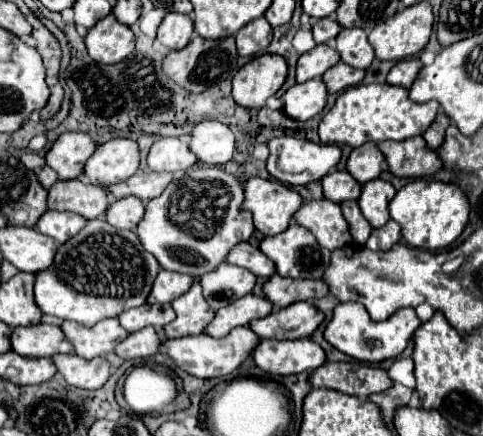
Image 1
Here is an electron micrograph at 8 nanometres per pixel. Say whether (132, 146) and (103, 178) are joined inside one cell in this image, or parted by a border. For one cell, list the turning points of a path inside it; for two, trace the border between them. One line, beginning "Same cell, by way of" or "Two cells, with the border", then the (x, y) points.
Same cell, by way of (118, 168)

